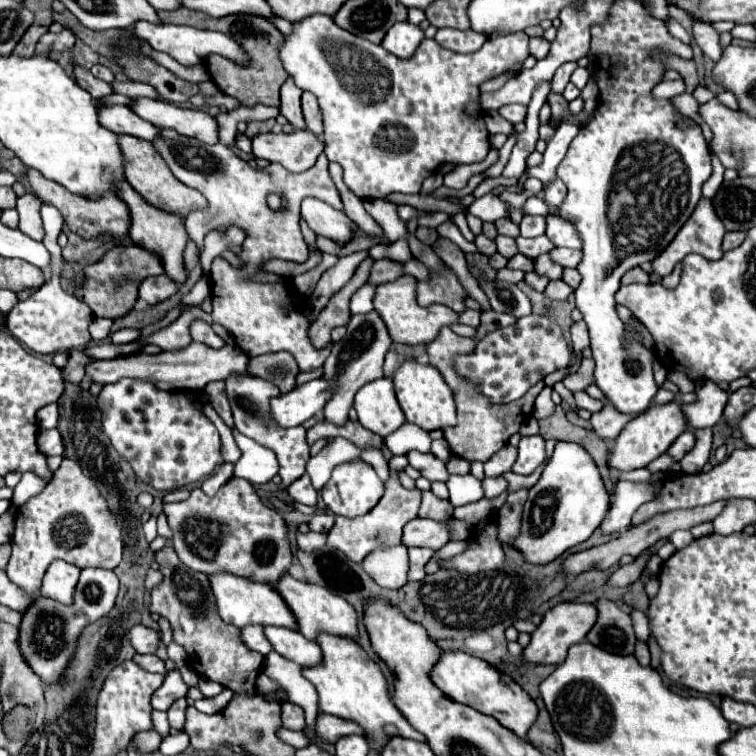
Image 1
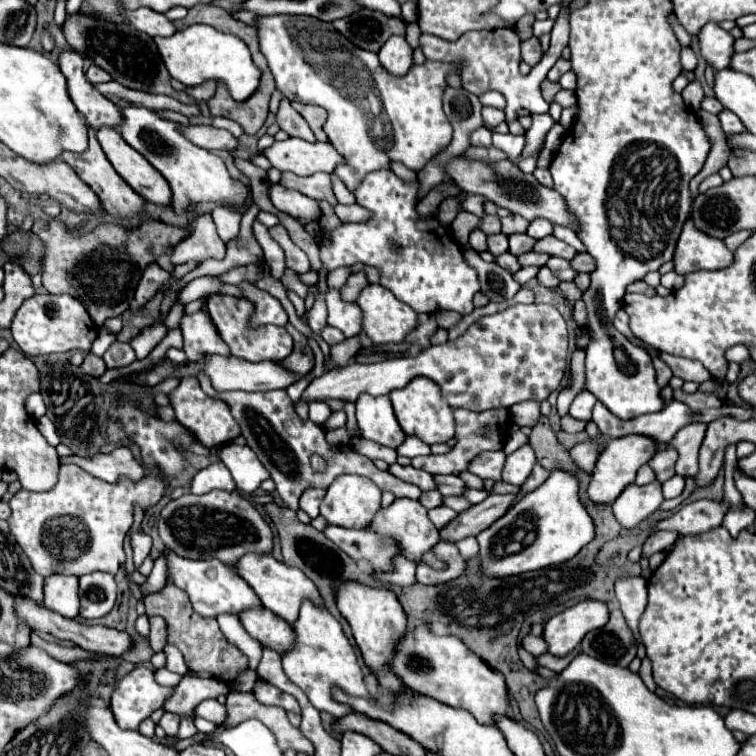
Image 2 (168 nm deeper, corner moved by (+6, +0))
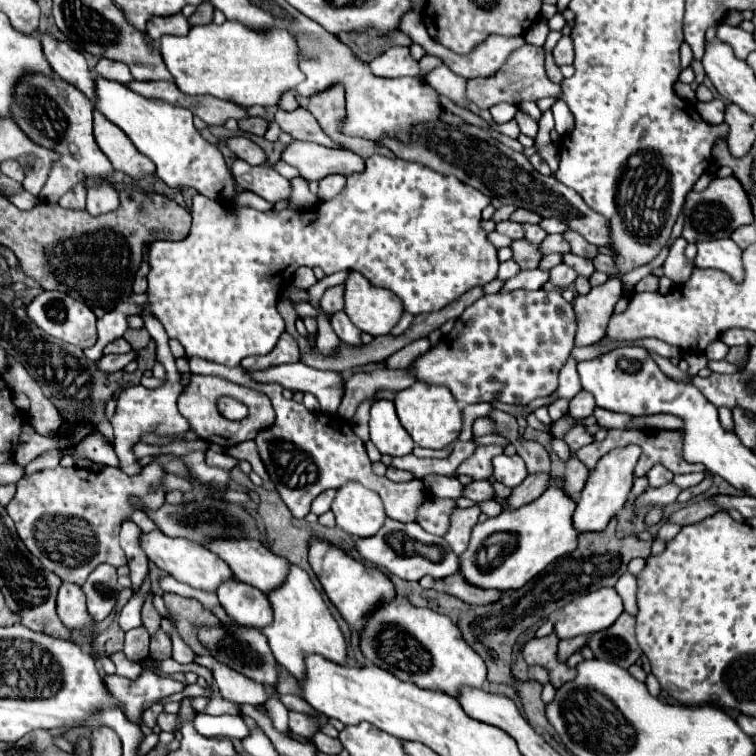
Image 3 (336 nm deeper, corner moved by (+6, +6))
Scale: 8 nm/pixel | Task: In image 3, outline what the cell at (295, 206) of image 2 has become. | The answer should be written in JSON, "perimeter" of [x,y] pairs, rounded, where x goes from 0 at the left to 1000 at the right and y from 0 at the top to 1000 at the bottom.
{"perimeter":[[[313,210],[306,221],[311,239],[327,250],[340,255],[343,261],[348,261],[356,269],[366,269],[366,266],[382,266],[388,247],[382,242],[382,237],[372,234],[358,218],[343,218],[335,221],[319,210]]]}

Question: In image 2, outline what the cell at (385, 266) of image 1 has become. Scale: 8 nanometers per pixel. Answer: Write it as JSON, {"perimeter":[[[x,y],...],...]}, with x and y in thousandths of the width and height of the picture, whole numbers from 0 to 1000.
{"perimeter":[[[467,361],[467,364],[456,372],[456,377],[451,380],[451,396],[454,396],[454,398],[470,398],[472,390],[475,390],[475,385],[478,385],[480,380],[485,380],[483,364],[480,364],[480,361]]]}

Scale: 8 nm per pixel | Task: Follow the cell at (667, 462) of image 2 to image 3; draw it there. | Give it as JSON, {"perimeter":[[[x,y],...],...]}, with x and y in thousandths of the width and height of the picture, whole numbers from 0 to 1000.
{"perimeter":[[[869,612],[856,626],[856,634],[858,634],[861,644],[874,644],[874,642],[880,642],[880,639],[885,639],[890,634],[890,626],[885,620],[880,620],[874,612]]]}

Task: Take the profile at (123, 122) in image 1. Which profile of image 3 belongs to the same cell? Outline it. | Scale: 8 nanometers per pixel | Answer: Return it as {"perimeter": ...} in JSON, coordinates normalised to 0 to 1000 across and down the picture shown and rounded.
{"perimeter":[[[62,44],[54,46],[54,57],[57,57],[57,70],[67,91],[73,94],[73,99],[94,110],[97,115],[102,115],[107,123],[112,123],[123,134],[126,131],[126,102],[118,94],[112,75],[104,67],[94,65],[89,57],[81,57]]]}

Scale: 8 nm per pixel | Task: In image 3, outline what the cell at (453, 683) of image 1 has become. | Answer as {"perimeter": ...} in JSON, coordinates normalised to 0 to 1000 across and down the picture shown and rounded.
{"perimeter":[[[515,795],[496,806],[478,837],[478,861],[488,877],[520,890],[525,898],[597,922],[604,922],[610,909],[636,911],[644,901],[642,874],[615,851],[607,829],[591,813],[552,806],[544,798]]]}

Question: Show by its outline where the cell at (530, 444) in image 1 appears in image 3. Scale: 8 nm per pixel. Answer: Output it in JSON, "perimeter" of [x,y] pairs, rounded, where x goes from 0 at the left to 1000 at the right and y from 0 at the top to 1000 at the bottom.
{"perimeter":[[[681,599],[679,604],[673,602],[660,602],[652,607],[652,618],[655,618],[655,634],[663,636],[671,644],[687,642],[694,631],[697,631],[697,618],[694,610]]]}

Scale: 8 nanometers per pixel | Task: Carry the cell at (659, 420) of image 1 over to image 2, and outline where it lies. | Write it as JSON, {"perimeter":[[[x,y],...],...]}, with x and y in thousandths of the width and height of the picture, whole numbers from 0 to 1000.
{"perimeter":[[[829,575],[829,578],[808,581],[808,586],[792,602],[790,615],[784,620],[782,639],[779,639],[779,647],[776,647],[779,660],[784,665],[811,665],[811,660],[816,660],[816,655],[821,655],[821,649],[832,639],[840,636],[843,620],[848,615],[853,615],[866,602],[866,591],[869,591],[869,586],[858,578],[851,578],[851,575]]]}

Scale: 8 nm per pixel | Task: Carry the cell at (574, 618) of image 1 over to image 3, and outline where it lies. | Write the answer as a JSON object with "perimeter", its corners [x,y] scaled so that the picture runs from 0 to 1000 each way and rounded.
{"perimeter":[[[790,779],[763,795],[755,795],[742,806],[734,824],[734,840],[739,845],[755,845],[763,840],[782,840],[803,832],[824,811],[821,790],[813,779]]]}

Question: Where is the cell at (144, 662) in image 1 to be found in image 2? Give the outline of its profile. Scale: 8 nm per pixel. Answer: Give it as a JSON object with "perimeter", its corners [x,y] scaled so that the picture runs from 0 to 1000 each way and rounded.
{"perimeter":[[[208,885],[205,888],[205,898],[208,898],[208,903],[213,903],[213,906],[231,906],[234,901],[239,901],[239,893],[234,893],[234,890],[226,890],[224,885]]]}

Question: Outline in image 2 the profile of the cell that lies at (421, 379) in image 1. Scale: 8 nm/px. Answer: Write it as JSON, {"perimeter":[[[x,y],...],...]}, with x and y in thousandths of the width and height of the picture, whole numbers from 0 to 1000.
{"perimeter":[[[546,501],[538,512],[520,517],[517,522],[522,552],[536,570],[536,575],[546,575],[557,581],[565,589],[575,586],[591,586],[594,581],[602,578],[602,554],[599,554],[599,541],[589,528],[583,525],[583,515],[567,504],[567,501]]]}

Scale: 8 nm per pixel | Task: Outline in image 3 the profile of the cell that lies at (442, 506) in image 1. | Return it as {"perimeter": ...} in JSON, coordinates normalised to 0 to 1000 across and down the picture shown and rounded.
{"perimeter":[[[631,668],[618,671],[618,673],[610,673],[610,671],[599,673],[599,679],[597,679],[597,694],[594,694],[594,702],[586,708],[586,713],[594,718],[594,724],[599,726],[602,734],[610,734],[618,726],[623,700],[631,692],[634,679],[636,676],[634,676]]]}

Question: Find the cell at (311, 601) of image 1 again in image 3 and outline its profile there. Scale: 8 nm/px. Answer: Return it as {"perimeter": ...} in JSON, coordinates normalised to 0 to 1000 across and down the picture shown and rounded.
{"perimeter":[[[340,713],[284,716],[274,724],[306,750],[311,766],[340,776],[351,787],[369,779],[380,766],[385,745]]]}

